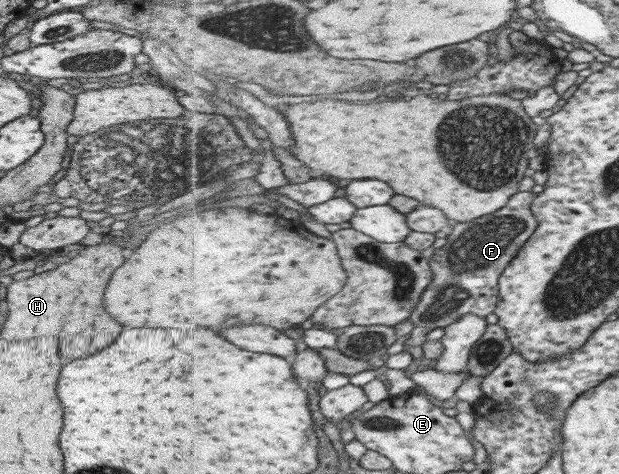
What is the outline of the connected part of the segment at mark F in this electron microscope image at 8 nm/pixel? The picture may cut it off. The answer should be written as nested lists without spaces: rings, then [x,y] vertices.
[[[519,192],[505,208],[497,212],[473,222],[454,224],[446,244],[438,248],[431,258],[436,278],[425,290],[421,303],[410,317],[415,328],[405,342],[407,348],[419,345],[423,348],[429,332],[435,328],[444,329],[461,316],[489,316],[496,312],[501,303],[501,275],[539,227],[539,221],[532,211],[536,196],[535,192]]]

